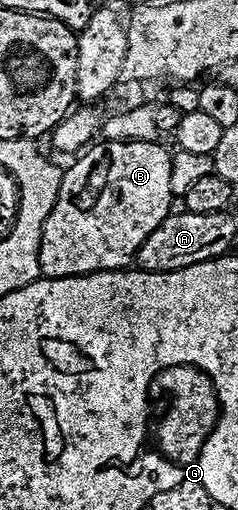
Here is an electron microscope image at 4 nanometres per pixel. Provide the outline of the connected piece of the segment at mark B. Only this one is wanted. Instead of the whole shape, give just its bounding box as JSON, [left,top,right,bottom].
[39,139,173,279]

